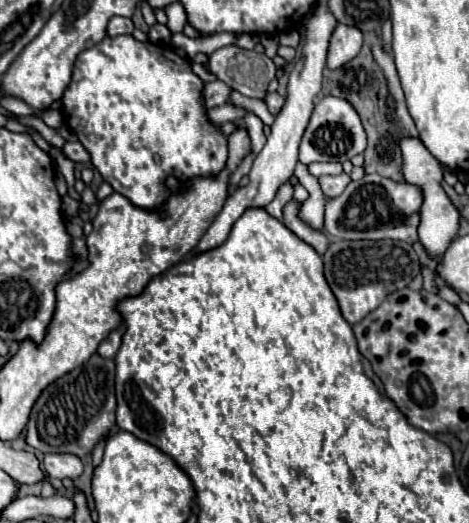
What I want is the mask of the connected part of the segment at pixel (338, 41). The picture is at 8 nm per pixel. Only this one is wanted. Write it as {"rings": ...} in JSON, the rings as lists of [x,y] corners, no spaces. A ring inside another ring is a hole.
{"rings":[[[337,23],[327,51],[327,67],[337,69],[343,63],[351,61],[363,43],[363,33],[357,27],[347,27],[343,23]]]}

